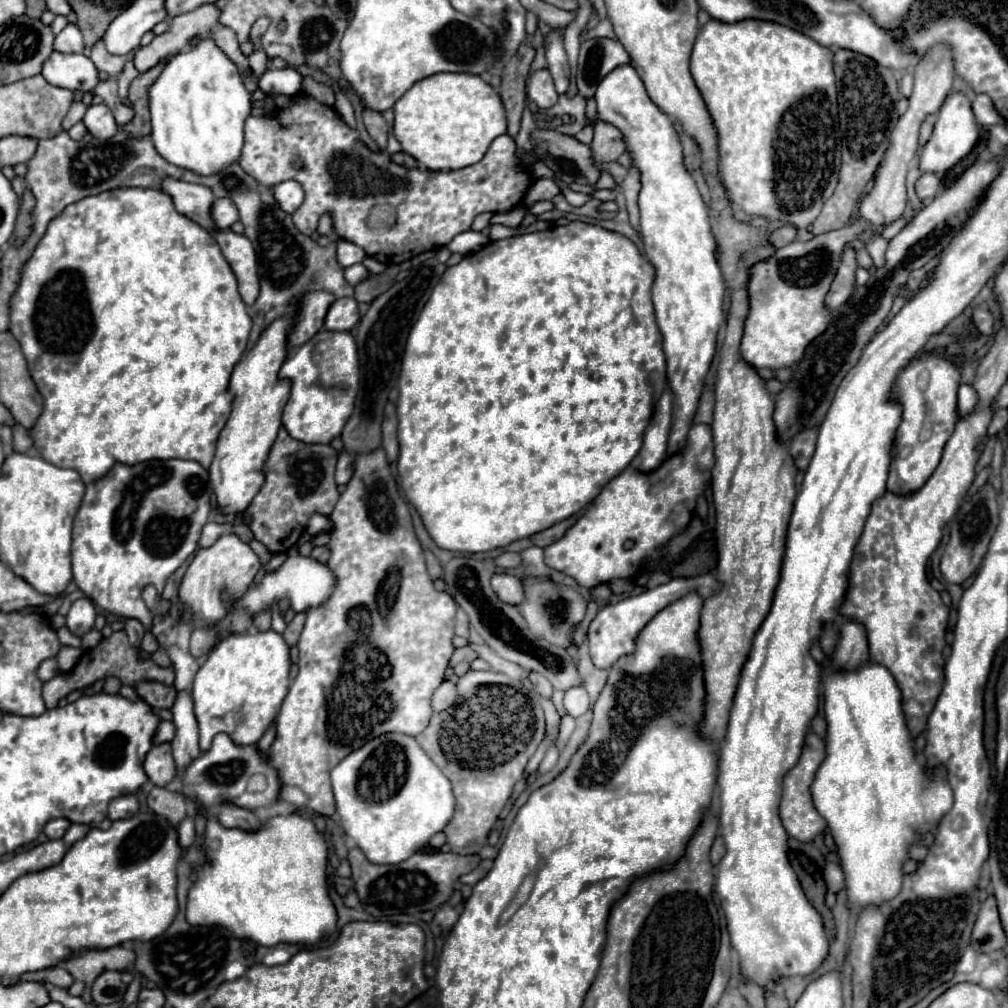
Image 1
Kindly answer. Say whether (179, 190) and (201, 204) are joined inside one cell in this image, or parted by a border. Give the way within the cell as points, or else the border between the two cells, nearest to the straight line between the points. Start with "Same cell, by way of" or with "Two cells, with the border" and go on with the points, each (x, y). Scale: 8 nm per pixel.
Same cell, by way of (200, 192)

